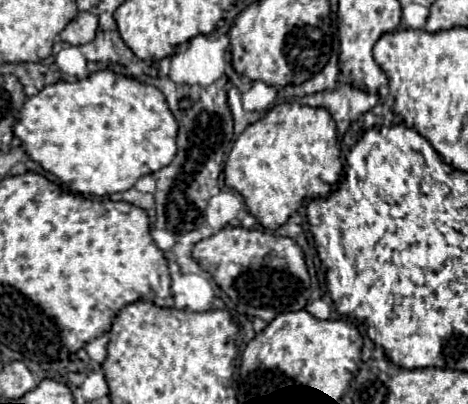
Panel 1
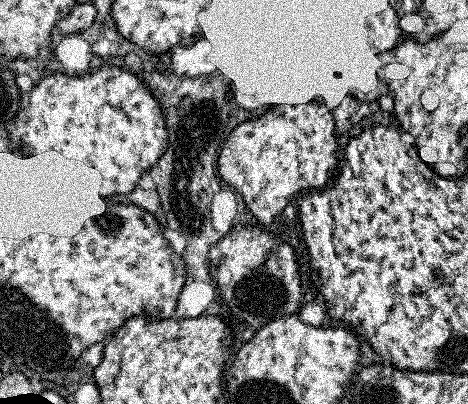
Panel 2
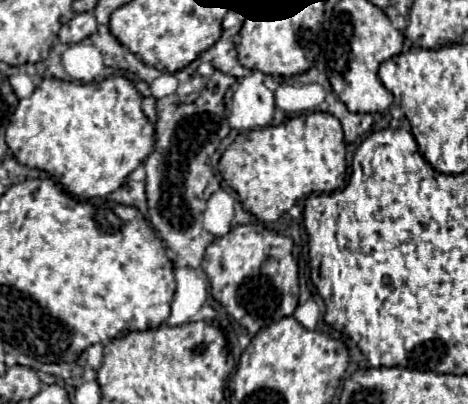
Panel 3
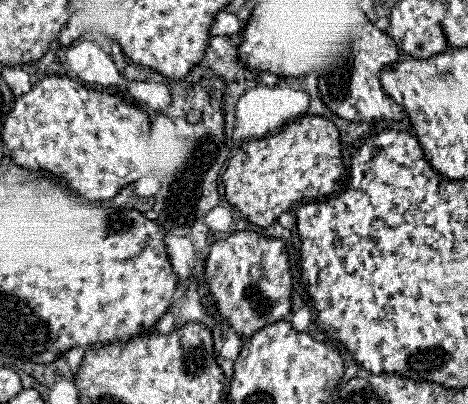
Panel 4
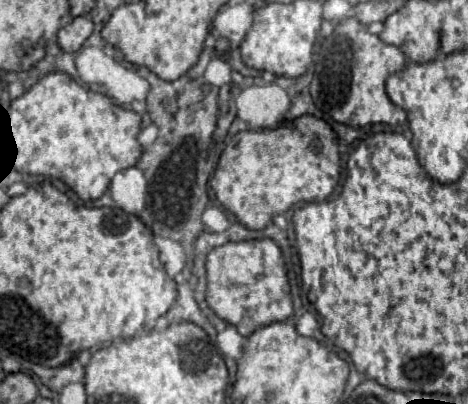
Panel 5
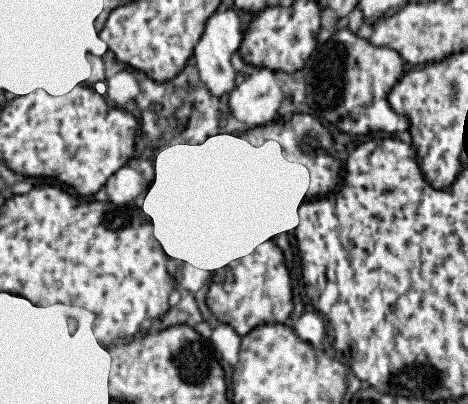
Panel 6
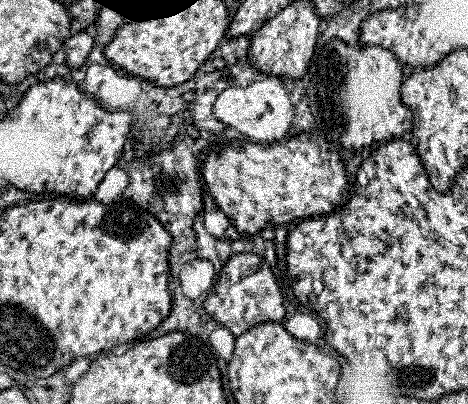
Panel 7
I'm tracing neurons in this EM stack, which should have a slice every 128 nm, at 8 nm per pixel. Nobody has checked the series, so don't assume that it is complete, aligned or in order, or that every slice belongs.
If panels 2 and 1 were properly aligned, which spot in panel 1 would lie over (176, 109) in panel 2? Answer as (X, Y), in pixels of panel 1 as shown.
(182, 121)

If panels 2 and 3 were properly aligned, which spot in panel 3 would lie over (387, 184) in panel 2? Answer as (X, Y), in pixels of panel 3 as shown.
(394, 181)

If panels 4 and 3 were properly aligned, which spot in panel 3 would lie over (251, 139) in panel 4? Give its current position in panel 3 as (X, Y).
(253, 129)

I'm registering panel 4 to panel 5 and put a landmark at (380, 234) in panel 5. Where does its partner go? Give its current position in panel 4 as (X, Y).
(379, 233)

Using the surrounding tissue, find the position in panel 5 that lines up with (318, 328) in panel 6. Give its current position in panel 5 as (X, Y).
(316, 328)

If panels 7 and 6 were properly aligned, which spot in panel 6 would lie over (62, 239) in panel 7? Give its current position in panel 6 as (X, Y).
(63, 236)

